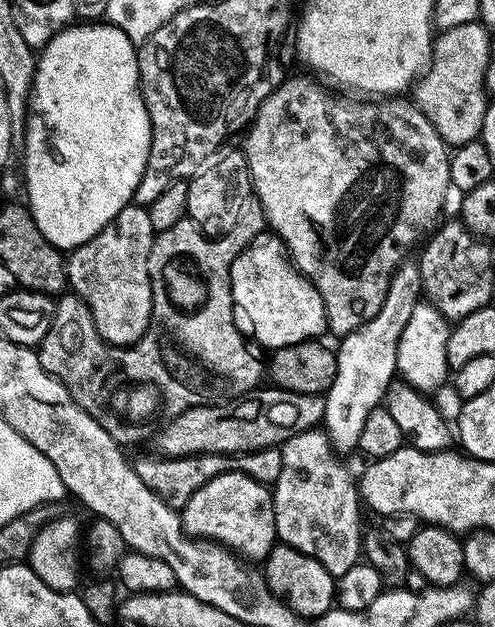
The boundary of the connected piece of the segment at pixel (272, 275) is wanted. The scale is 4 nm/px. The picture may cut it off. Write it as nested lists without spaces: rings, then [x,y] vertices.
[[[271,232],[261,233],[236,256],[230,284],[240,332],[250,337],[252,333],[251,340],[257,346],[265,345],[268,351],[319,338],[328,328],[324,301],[316,288],[297,271]]]

